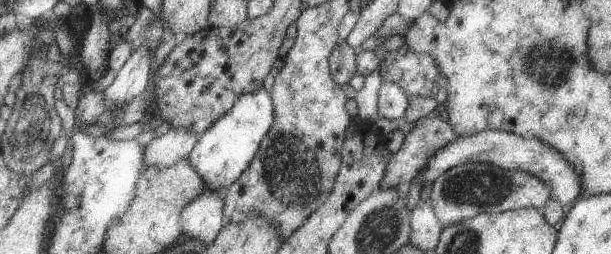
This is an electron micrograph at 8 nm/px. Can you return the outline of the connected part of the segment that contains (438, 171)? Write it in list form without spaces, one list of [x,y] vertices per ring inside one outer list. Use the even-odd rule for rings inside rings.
[[[485,130],[475,135],[459,136],[431,157],[426,168],[414,181],[421,185],[433,185],[447,171],[469,162],[481,162],[504,170],[517,170],[537,176],[552,189],[551,198],[567,209],[583,195],[583,173],[578,172],[560,151],[549,147],[539,138],[526,138],[503,130]]]

